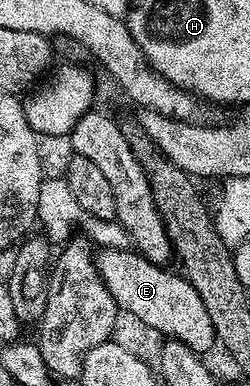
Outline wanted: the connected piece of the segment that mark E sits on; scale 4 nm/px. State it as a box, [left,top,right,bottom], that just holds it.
[94,248,217,356]

